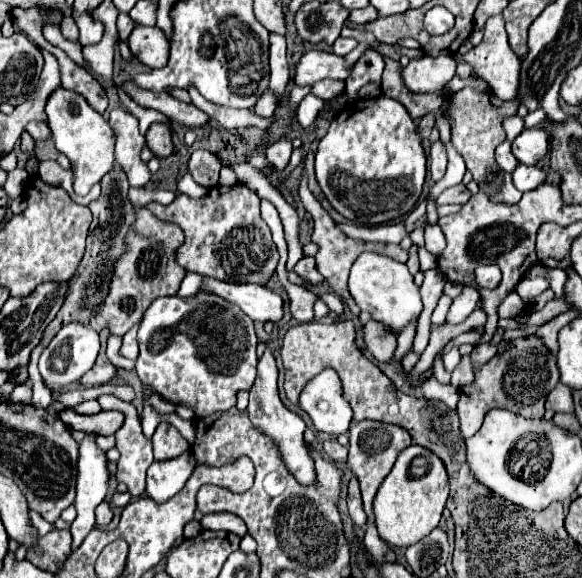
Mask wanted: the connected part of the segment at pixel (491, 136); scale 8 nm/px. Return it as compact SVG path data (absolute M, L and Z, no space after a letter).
M466 86L464 90L452 94L448 100L446 114L452 120L452 144L464 156L466 166L474 176L474 182L480 186L480 190L484 190L490 196L492 202L516 204L522 198L522 192L512 186L514 184L512 176L504 172L494 158L496 146L506 140L502 120L508 116L514 116L518 108L520 108L518 102L504 102L494 92L490 90L480 92L480 90L474 90L472 86Z

